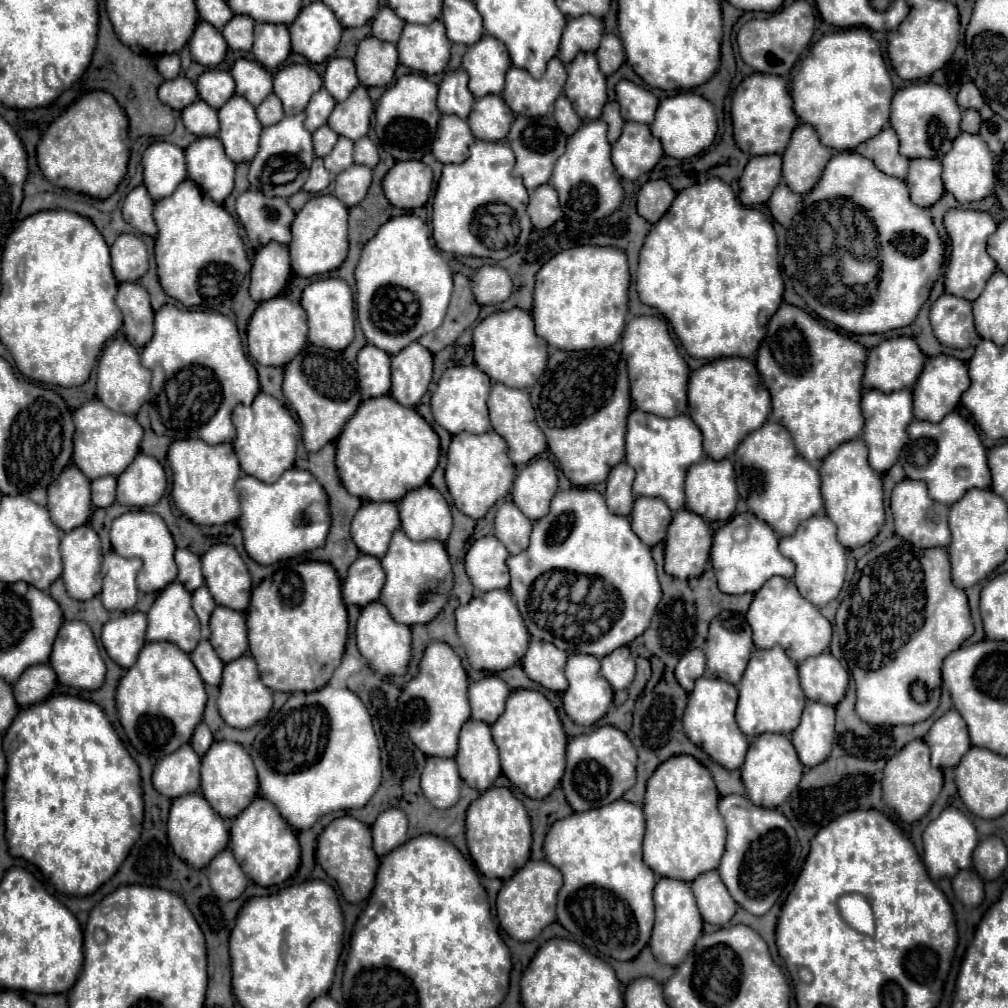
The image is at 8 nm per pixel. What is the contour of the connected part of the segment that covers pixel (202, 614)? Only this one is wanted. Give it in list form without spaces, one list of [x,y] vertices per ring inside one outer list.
[[[200,586],[196,592],[192,592],[192,608],[194,608],[194,612],[196,612],[198,618],[200,618],[202,636],[204,636],[204,638],[208,636],[208,618],[210,618],[210,614],[212,614],[214,606],[216,606],[216,604],[214,604],[214,600],[212,600],[212,596],[210,596],[210,592],[208,592],[206,586]]]

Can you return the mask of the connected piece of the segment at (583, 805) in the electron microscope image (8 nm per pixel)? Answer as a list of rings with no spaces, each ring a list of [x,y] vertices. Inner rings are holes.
[[[610,724],[600,726],[590,734],[570,738],[566,748],[566,772],[562,776],[562,788],[570,808],[576,812],[584,812],[620,800],[624,792],[634,786],[636,758],[638,758],[636,748],[628,740],[628,736],[624,736],[624,732],[620,732],[616,726]],[[590,760],[600,764],[602,770],[590,770],[590,766],[578,766]]]

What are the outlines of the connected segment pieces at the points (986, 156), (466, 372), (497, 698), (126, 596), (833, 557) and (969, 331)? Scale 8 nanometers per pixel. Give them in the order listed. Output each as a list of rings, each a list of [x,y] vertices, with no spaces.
[[[960,132],[960,136],[956,136],[956,140],[952,142],[952,150],[948,152],[948,156],[942,158],[942,166],[944,166],[944,172],[942,172],[944,188],[958,202],[966,204],[966,202],[982,200],[982,198],[992,194],[992,188],[994,188],[994,158],[992,158],[986,142],[978,134]]]
[[[454,366],[448,368],[442,378],[436,384],[436,390],[432,392],[430,406],[434,420],[446,428],[450,434],[460,434],[460,432],[472,432],[472,434],[482,434],[490,428],[490,418],[488,418],[488,408],[486,408],[486,398],[490,392],[490,378],[476,366]]]
[[[486,676],[468,686],[468,700],[472,706],[472,720],[494,724],[504,712],[510,690],[498,676]]]
[[[116,552],[104,556],[104,582],[102,582],[102,604],[106,610],[126,612],[132,610],[138,598],[136,574],[140,570],[138,558],[122,558]]]
[[[828,516],[804,520],[796,534],[780,538],[780,552],[796,564],[794,584],[808,602],[822,608],[840,594],[846,574],[846,548],[836,540],[836,524],[832,524]]]
[[[942,294],[930,308],[930,322],[940,344],[950,348],[970,348],[980,342],[974,330],[972,304],[964,298]]]

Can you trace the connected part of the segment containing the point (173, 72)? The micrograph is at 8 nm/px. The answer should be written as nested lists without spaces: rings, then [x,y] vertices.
[[[164,54],[158,58],[158,72],[164,80],[172,80],[180,74],[180,56],[178,54]]]

